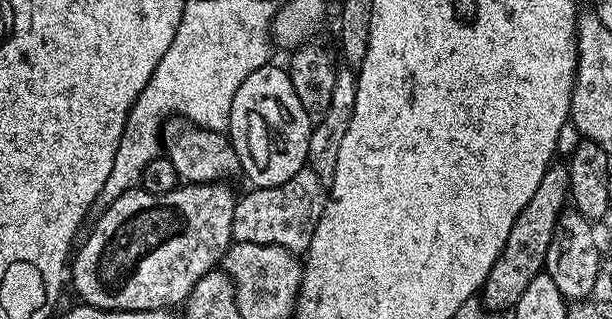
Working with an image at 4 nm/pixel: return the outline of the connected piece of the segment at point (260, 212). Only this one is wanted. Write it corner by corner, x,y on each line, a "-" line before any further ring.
311,169
300,170
278,186
250,189
250,194
240,195
233,209
233,242
267,244
290,252
304,252
315,236
315,224
323,216
327,197
326,183

